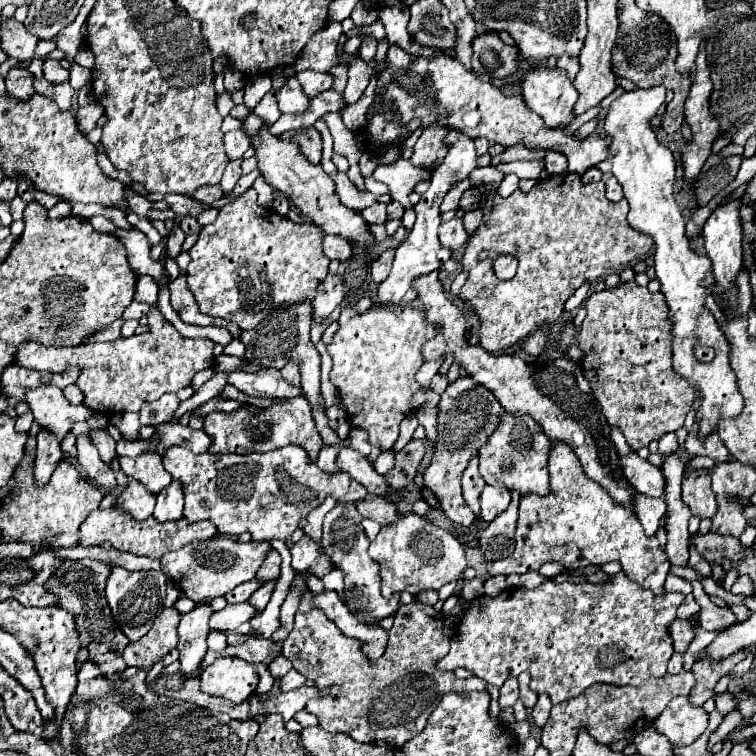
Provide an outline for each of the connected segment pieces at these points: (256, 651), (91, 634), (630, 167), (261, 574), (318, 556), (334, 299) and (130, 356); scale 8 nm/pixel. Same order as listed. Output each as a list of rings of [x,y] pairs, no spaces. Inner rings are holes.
[[[249,638],[247,642],[243,642],[239,646],[227,646],[223,652],[207,652],[203,658],[203,668],[209,666],[219,656],[237,656],[251,664],[265,662],[269,658],[269,654],[281,650],[281,646],[283,646],[283,642],[275,642],[271,638]]]
[[[63,560],[61,566],[45,582],[45,588],[53,596],[57,596],[57,608],[63,608],[75,616],[75,630],[79,634],[81,650],[85,648],[89,652],[89,662],[97,664],[109,682],[115,682],[123,678],[123,672],[127,668],[127,664],[123,662],[123,650],[129,644],[129,638],[125,638],[125,634],[115,626],[105,598],[105,582],[109,578],[109,572],[111,568],[105,562]]]
[[[663,86],[623,90],[623,94],[613,100],[603,120],[603,128],[611,138],[609,156],[596,167],[603,173],[611,172],[623,186],[625,200],[629,202],[629,226],[649,234],[655,242],[655,274],[669,308],[673,336],[673,370],[701,396],[701,406],[695,410],[695,420],[699,422],[697,436],[699,440],[707,440],[721,420],[737,418],[743,412],[743,396],[729,366],[729,344],[713,314],[705,308],[707,288],[701,282],[711,272],[711,260],[707,254],[699,254],[693,248],[693,238],[685,234],[685,218],[673,196],[675,158],[669,148],[657,142],[655,130],[651,128],[651,118],[663,102]],[[695,346],[711,346],[715,358],[711,362],[699,362],[695,358]]]
[[[271,550],[271,554],[267,554],[263,566],[257,570],[257,576],[255,580],[259,580],[261,584],[267,584],[267,582],[273,582],[279,578],[279,564],[281,564],[281,556],[277,550]]]
[[[303,536],[299,542],[295,542],[291,546],[291,556],[293,556],[293,562],[291,566],[297,570],[297,572],[303,572],[303,570],[313,570],[315,576],[323,576],[327,574],[333,566],[331,566],[331,560],[319,552],[319,544],[315,544],[311,538]]]
[[[329,274],[329,276],[319,284],[317,296],[315,296],[315,300],[313,300],[313,322],[325,324],[327,318],[331,316],[331,312],[343,302],[343,296],[345,296],[345,290],[343,290],[341,278]]]
[[[151,306],[149,312],[149,332],[137,334],[131,338],[117,338],[115,342],[99,342],[99,344],[81,344],[81,346],[69,346],[69,348],[51,348],[51,346],[39,346],[37,342],[25,342],[19,348],[19,356],[15,356],[15,364],[23,368],[31,368],[37,372],[65,372],[71,366],[81,368],[79,378],[75,386],[83,392],[83,404],[91,408],[93,412],[101,414],[117,414],[117,412],[139,412],[143,402],[153,402],[159,396],[167,392],[177,392],[191,384],[193,376],[199,370],[205,370],[213,364],[213,342],[205,338],[183,338],[169,322],[165,322],[163,314],[157,310],[157,306]]]

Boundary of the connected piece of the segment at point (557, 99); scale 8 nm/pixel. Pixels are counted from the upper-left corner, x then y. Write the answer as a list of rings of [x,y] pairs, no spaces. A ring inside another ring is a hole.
[[[545,64],[529,70],[523,78],[523,100],[539,114],[547,128],[567,128],[573,120],[577,90],[567,74],[559,68],[549,70]]]

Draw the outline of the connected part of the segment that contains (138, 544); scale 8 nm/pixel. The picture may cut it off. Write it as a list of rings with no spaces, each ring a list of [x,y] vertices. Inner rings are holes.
[[[115,508],[95,510],[79,526],[79,542],[83,546],[89,546],[89,544],[101,546],[103,542],[109,542],[115,550],[131,552],[135,556],[149,556],[149,558],[161,558],[163,554],[167,554],[171,550],[179,550],[195,540],[197,542],[209,540],[211,536],[215,536],[215,526],[211,526],[211,522],[187,522],[185,518],[181,518],[179,522],[159,524],[159,522],[155,522],[153,516],[149,516],[143,522],[135,522],[127,512],[115,510]]]

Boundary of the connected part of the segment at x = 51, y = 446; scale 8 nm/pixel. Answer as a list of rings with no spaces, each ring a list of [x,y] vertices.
[[[41,430],[37,436],[37,458],[35,458],[35,468],[33,468],[33,480],[37,488],[47,486],[55,466],[63,458],[63,452],[59,448],[59,442],[47,434],[47,430]]]

